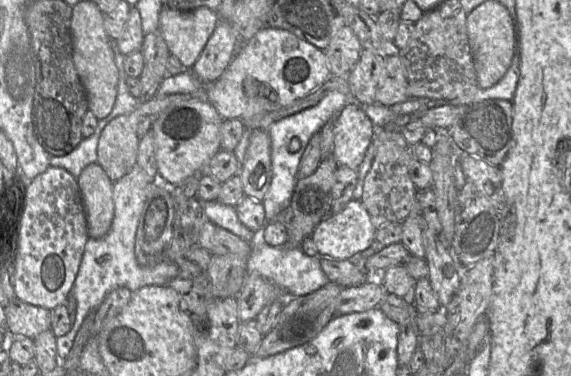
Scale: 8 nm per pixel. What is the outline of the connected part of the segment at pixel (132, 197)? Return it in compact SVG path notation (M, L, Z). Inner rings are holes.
M135 165L126 175L124 175L123 177L121 177L120 179L118 179L117 181L115 181L115 182L113 183L114 217L113 217L113 220L112 220L112 223L111 223L111 227L110 227L108 233L107 233L105 236L103 236L102 238L99 238L99 239L95 239L95 238L91 238L91 237L88 238L87 243L86 243L85 248L84 248L84 253L83 253L82 260L81 260L81 263L80 263L80 268L79 268L79 271L78 271L78 273L77 273L76 279L75 279L75 281L74 281L73 287L72 287L72 289L71 289L71 296L72 296L72 297L75 299L75 301L76 301L76 317L75 317L75 321L73 322L73 326L72 326L71 330L70 330L67 334L61 336L61 342L65 342L65 343L66 343L66 347L67 347L69 341L72 341L72 342L71 342L71 346L70 346L70 348L69 348L69 350L68 350L68 354L69 354L69 352L70 352L70 349L71 349L71 347L72 347L73 341L75 340L75 337L76 337L76 335L77 335L77 333L78 333L78 331L79 331L79 329L80 329L80 327L81 327L81 325L82 325L82 323L83 323L85 317L86 317L92 310L95 310L95 309L103 302L104 298L106 297L106 295L107 295L109 292L111 292L112 290L114 290L114 289L118 288L118 287L126 287L126 288L128 288L129 290L131 290L132 292L135 292L135 291L141 289L141 288L144 287L144 286L150 286L150 285L167 285L169 281L171 281L172 279L177 278L177 277L180 276L180 269L179 269L179 267L178 267L174 262L170 261L169 259L165 259L165 260L163 260L162 262L158 263L157 265L155 265L155 266L153 266L153 267L143 267L143 266L141 266L141 265L138 263L138 261L137 261L137 259L136 259L136 256L135 256L135 238L136 238L136 231L137 231L137 227L138 227L139 217L140 217L140 214L141 214L141 212L142 212L142 209L143 209L143 207L144 207L144 203L145 203L145 201L146 201L146 199L147 199L147 196L148 196L149 192L150 192L153 188L155 188L155 186L158 186L158 187L168 187L168 188L171 190L171 193L172 193L172 188L173 188L174 185L170 185L170 184L165 183L165 182L162 180L162 178L160 177L160 175L159 175L158 173L155 175L155 180L153 180L153 178L149 177L149 176L145 173L145 171L144 171L141 167L139 167L138 165Z

